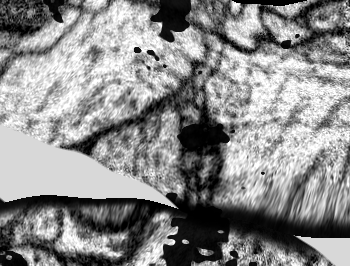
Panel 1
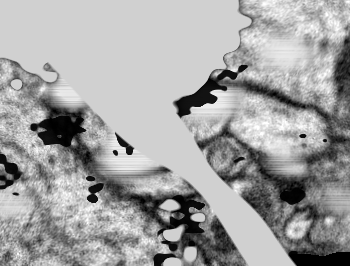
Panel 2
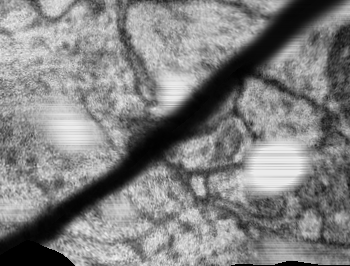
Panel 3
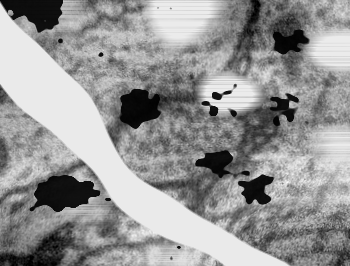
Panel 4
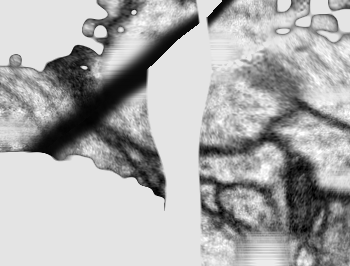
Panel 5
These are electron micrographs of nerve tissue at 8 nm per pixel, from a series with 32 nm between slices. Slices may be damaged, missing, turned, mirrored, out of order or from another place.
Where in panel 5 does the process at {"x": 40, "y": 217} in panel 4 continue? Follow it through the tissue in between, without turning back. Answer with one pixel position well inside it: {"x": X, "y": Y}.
{"x": 345, "y": 157}

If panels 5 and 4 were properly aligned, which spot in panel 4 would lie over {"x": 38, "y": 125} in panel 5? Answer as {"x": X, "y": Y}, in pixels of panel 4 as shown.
{"x": 349, "y": 101}

